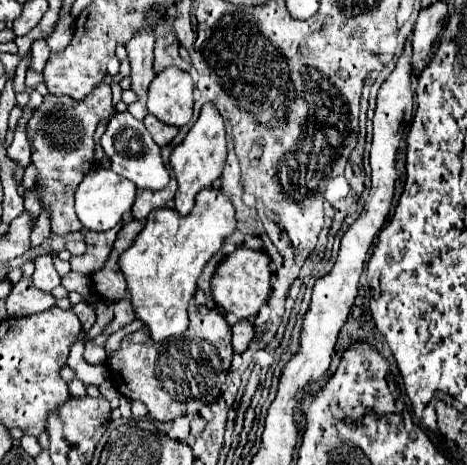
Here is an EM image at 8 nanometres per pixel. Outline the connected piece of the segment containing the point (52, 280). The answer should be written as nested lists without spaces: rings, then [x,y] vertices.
[[[42,255],[34,261],[36,265],[36,271],[32,275],[32,281],[38,289],[42,289],[44,293],[50,293],[52,289],[56,289],[60,285],[60,277],[54,269],[54,263],[52,263],[52,255]]]

